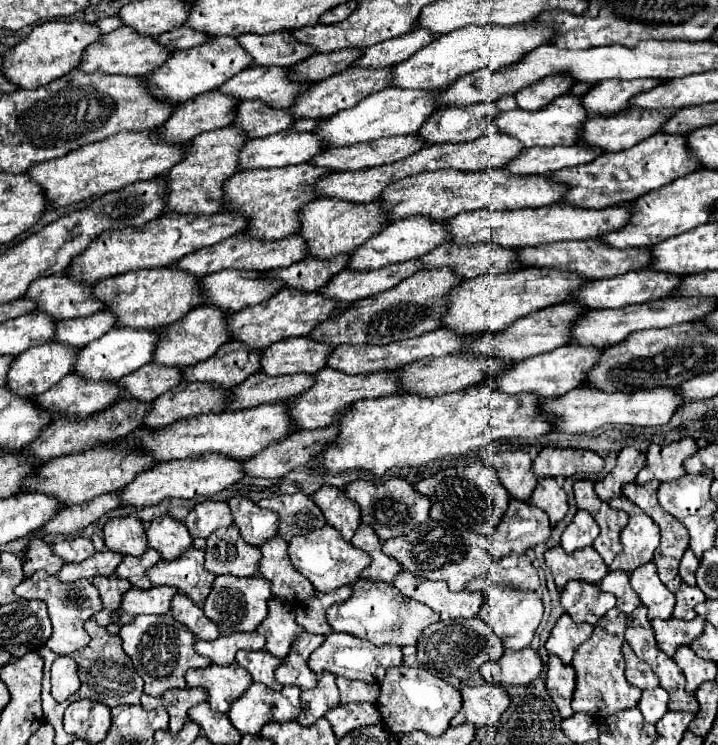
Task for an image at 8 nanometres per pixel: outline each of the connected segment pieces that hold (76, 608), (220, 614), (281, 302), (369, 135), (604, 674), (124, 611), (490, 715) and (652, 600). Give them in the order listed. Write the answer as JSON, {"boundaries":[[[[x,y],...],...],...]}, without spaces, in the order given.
{"boundaries":[[[[36,571],[32,577],[26,577],[16,587],[16,595],[24,597],[24,599],[42,599],[42,601],[46,601],[48,615],[50,615],[52,627],[54,627],[54,633],[52,633],[52,637],[48,639],[46,645],[54,653],[58,653],[58,655],[74,653],[74,651],[84,649],[90,643],[90,635],[84,631],[84,621],[88,621],[102,607],[98,589],[90,581],[80,579],[80,581],[72,583],[72,585],[66,585],[66,583],[60,583],[56,579],[56,575],[52,577],[46,571]]],[[[220,575],[214,579],[212,591],[202,603],[204,615],[218,625],[220,635],[232,635],[240,631],[256,631],[256,627],[266,619],[268,615],[268,599],[270,593],[270,581],[256,575],[256,577],[232,577],[232,575]]],[[[280,289],[276,295],[272,295],[270,299],[254,305],[254,307],[246,307],[242,311],[232,311],[228,315],[228,335],[232,341],[240,341],[240,343],[248,345],[250,349],[270,347],[270,343],[282,341],[286,337],[308,335],[318,323],[328,319],[330,311],[334,311],[336,307],[338,307],[338,303],[330,303],[330,299],[322,299],[322,295],[318,295],[318,291],[314,291],[310,295],[298,295],[298,291]]],[[[388,87],[364,97],[358,105],[350,109],[322,119],[312,133],[324,147],[348,147],[380,137],[412,135],[426,121],[426,117],[434,113],[434,107],[430,107],[430,95],[434,95],[434,91],[402,91],[398,87]]],[[[614,607],[594,625],[590,639],[576,649],[572,659],[572,667],[576,669],[576,689],[572,699],[574,713],[584,711],[588,715],[594,715],[594,719],[606,719],[618,711],[638,705],[640,689],[630,685],[624,677],[624,659],[620,653],[620,647],[624,643],[624,631],[626,615],[622,615],[622,611]]],[[[132,587],[124,593],[122,607],[118,613],[112,615],[112,623],[118,625],[122,615],[140,615],[140,613],[166,613],[170,609],[170,601],[176,595],[178,589],[174,587],[152,587],[148,591],[142,591],[138,587]]],[[[486,683],[480,687],[464,687],[460,693],[464,705],[460,715],[452,719],[452,727],[462,723],[472,723],[474,727],[494,725],[510,705],[506,689],[494,683]]],[[[654,563],[640,565],[630,575],[630,585],[638,593],[640,601],[648,609],[648,619],[670,619],[674,611],[674,595],[666,589],[666,585],[658,579]]]]}

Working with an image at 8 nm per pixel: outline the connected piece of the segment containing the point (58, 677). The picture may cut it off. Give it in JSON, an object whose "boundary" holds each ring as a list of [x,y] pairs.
{"boundary":[[[58,656],[51,667],[51,694],[58,703],[80,688],[77,663],[69,656]]]}

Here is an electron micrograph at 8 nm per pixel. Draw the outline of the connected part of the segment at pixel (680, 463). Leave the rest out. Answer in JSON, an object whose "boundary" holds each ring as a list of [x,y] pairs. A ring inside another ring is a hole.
{"boundary":[[[692,437],[668,443],[668,445],[650,445],[646,451],[646,465],[638,473],[636,481],[638,483],[648,483],[648,481],[660,481],[660,483],[670,483],[678,477],[682,477],[684,471],[684,459],[694,455],[698,451],[696,441]]]}

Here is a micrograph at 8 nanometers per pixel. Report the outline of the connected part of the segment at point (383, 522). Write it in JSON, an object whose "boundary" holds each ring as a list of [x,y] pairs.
{"boundary":[[[390,477],[384,483],[374,483],[374,481],[352,481],[344,489],[346,497],[354,503],[360,505],[362,511],[362,523],[372,527],[374,533],[382,539],[394,539],[400,535],[408,535],[414,527],[420,527],[422,523],[428,521],[428,511],[430,511],[430,499],[420,495],[408,481],[402,477]]]}

